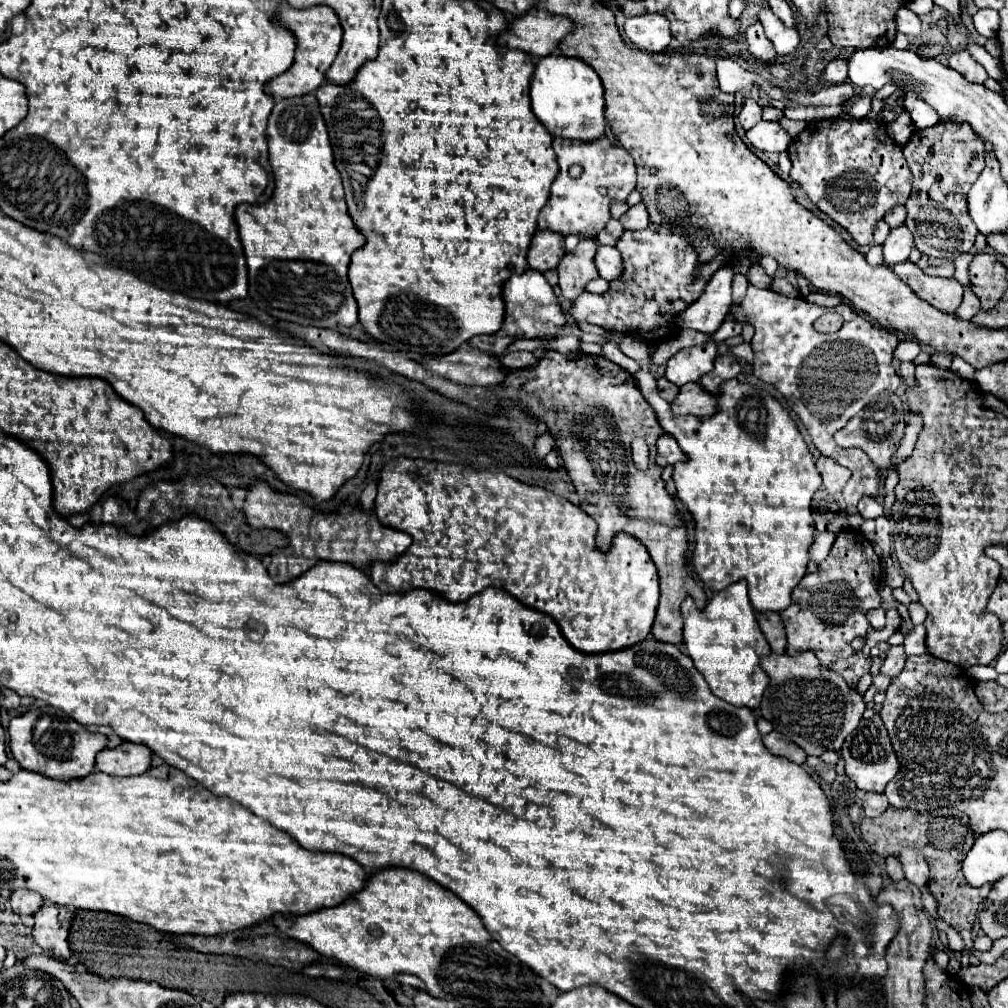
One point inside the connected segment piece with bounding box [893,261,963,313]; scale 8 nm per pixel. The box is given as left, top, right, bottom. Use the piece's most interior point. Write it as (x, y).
(946, 294)

